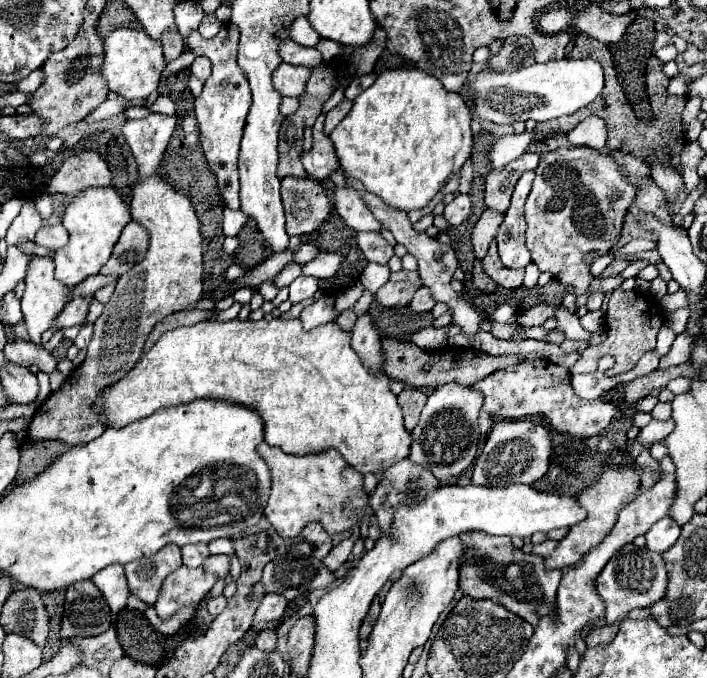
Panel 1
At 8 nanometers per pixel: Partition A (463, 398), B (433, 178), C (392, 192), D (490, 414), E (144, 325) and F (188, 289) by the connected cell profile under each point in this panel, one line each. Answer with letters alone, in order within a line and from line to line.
A
B C
D
E F

